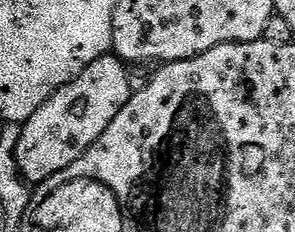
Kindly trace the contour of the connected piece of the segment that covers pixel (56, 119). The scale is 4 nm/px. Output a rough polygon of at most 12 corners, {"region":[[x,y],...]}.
{"region":[[115,54],[90,62],[23,121],[16,161],[46,182],[134,91]]}

